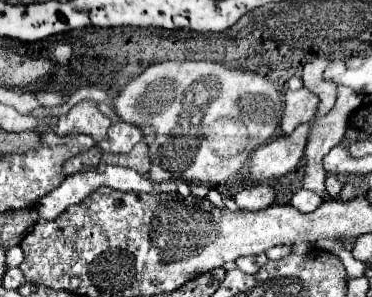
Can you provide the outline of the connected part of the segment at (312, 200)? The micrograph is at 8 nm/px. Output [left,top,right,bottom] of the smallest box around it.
[291,189,323,213]

